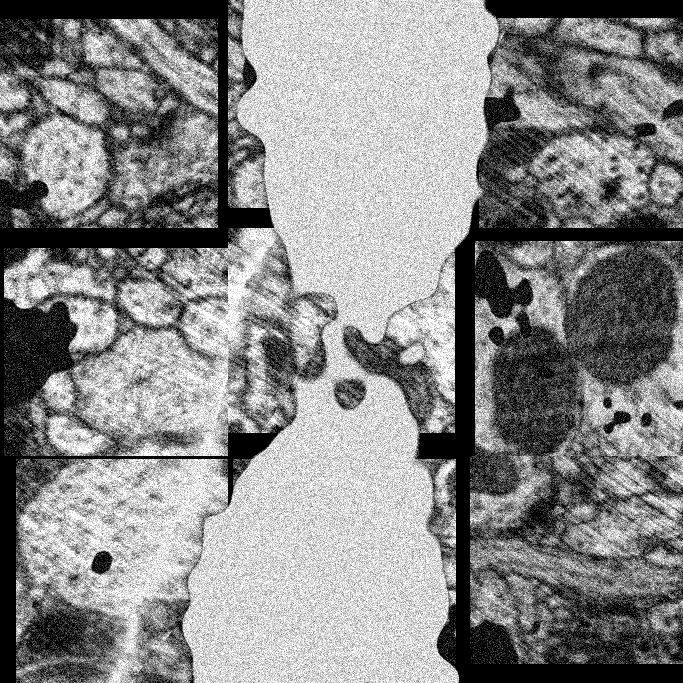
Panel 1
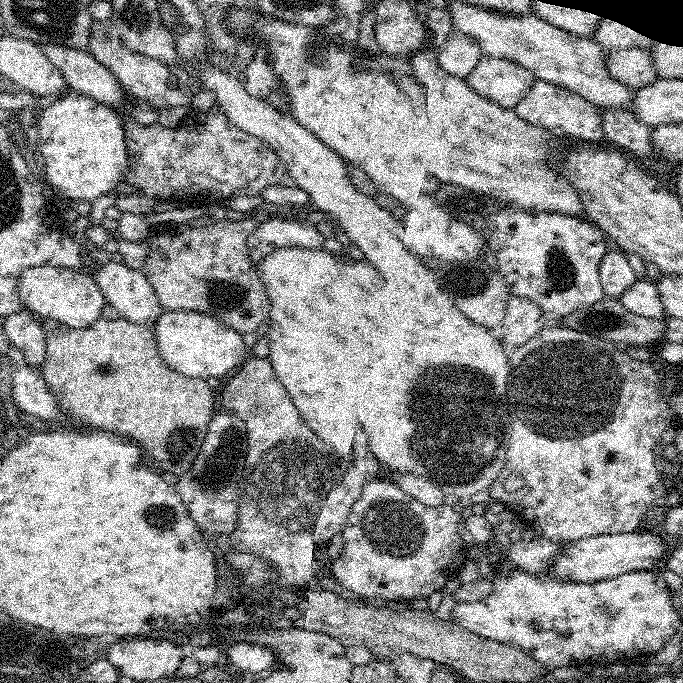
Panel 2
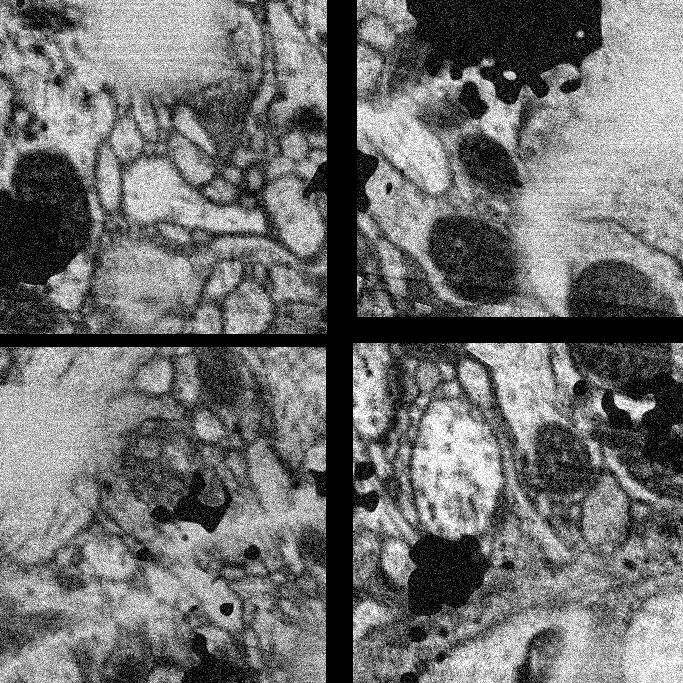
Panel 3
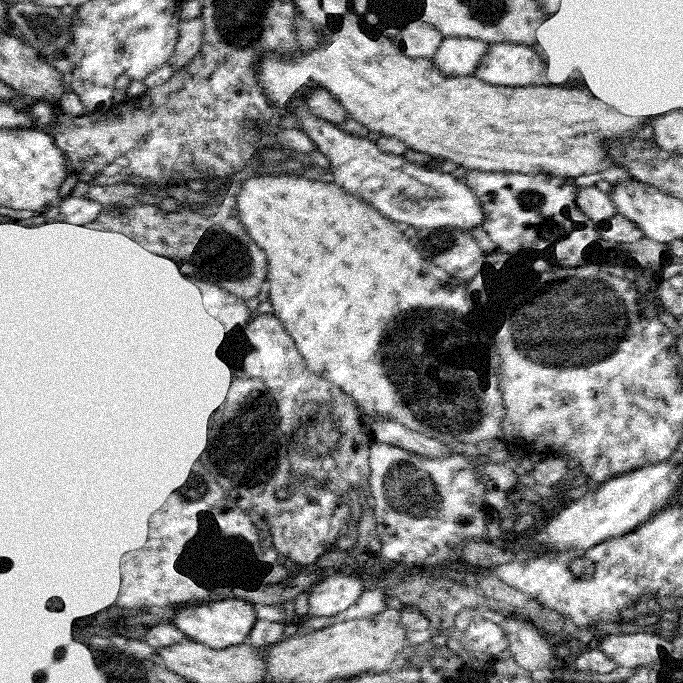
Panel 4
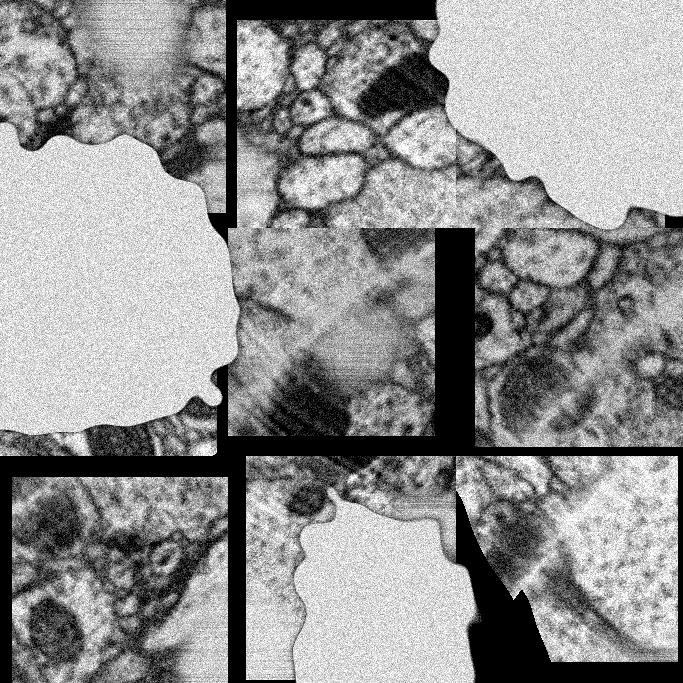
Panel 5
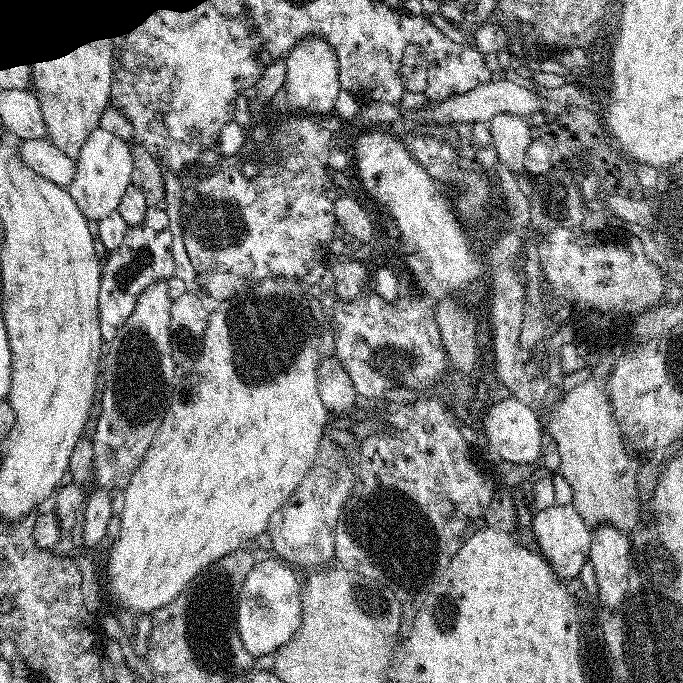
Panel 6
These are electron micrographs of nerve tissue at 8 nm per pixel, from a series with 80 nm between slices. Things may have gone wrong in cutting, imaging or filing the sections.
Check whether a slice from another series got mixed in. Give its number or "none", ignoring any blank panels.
3

